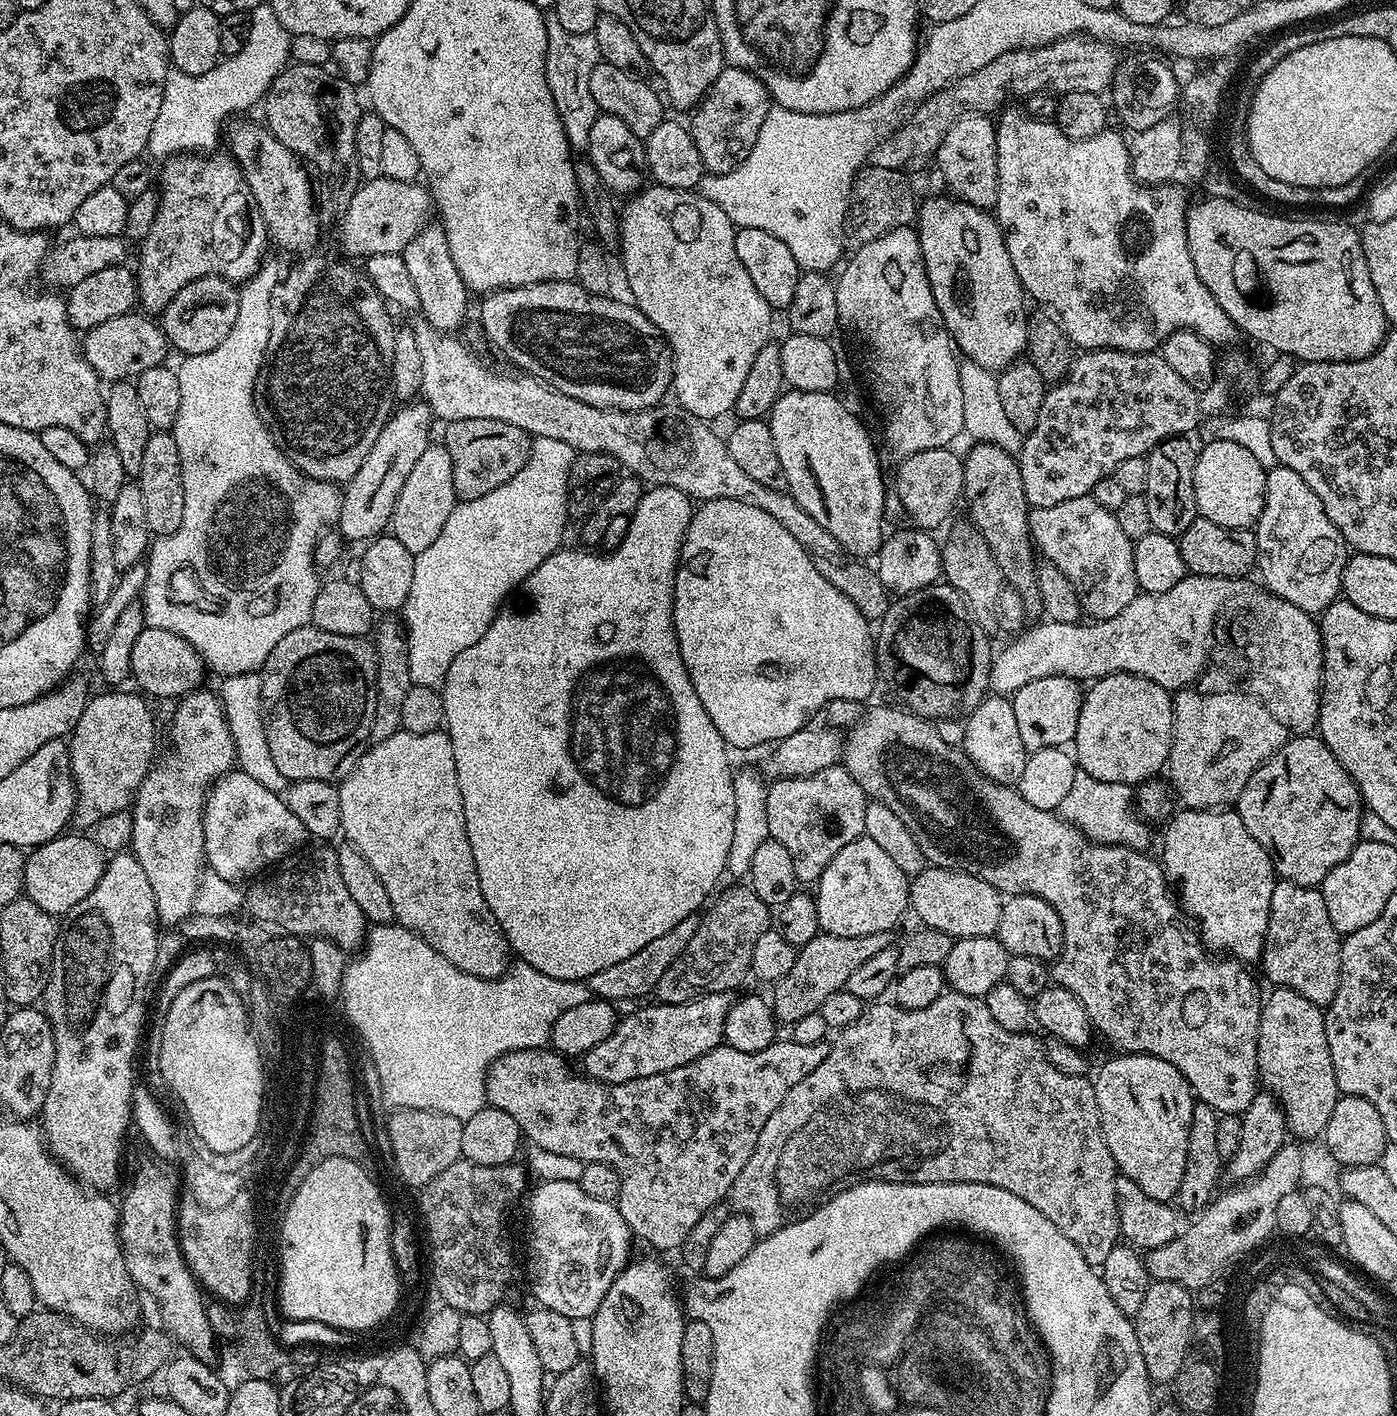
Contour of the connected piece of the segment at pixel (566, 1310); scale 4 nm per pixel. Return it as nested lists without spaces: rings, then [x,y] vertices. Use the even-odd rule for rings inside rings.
[[[543,1181],[536,1184],[537,1188],[531,1189],[528,1200],[528,1224],[532,1229],[528,1232],[528,1284],[532,1287],[533,1301],[538,1302],[539,1307],[549,1308],[550,1310],[558,1310],[558,1314],[566,1314],[566,1318],[571,1320],[578,1318],[592,1317],[598,1310],[598,1306],[602,1302],[602,1298],[606,1294],[606,1290],[610,1290],[610,1286],[614,1282],[614,1278],[618,1278],[618,1274],[624,1268],[628,1267],[630,1257],[633,1255],[632,1244],[634,1245],[634,1237],[632,1231],[626,1226],[626,1222],[622,1218],[619,1207],[613,1201],[599,1200],[598,1198],[590,1198],[590,1194],[586,1194],[586,1190],[580,1188],[579,1183],[574,1181]]]

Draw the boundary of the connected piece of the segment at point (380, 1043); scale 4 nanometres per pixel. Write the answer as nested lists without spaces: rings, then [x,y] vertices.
[[[399,922],[375,925],[367,933],[366,943],[363,945],[362,951],[366,954],[366,958],[360,960],[348,972],[346,991],[347,1013],[349,1016],[347,1023],[356,1027],[356,1032],[360,1035],[361,1042],[368,1047],[368,1052],[372,1055],[372,1064],[378,1068],[380,1088],[384,1091],[385,1098],[393,1104],[391,1107],[396,1110],[417,1108],[418,1110],[450,1114],[462,1121],[468,1120],[474,1114],[478,1114],[478,1110],[486,1107],[488,1067],[499,1056],[514,1050],[530,1050],[531,1048],[545,1047],[551,1041],[552,1027],[557,1018],[566,1010],[570,1010],[573,1006],[578,1006],[590,999],[587,983],[579,980],[550,978],[550,974],[542,974],[542,970],[534,970],[534,966],[523,962],[513,963],[510,970],[505,972],[503,976],[499,976],[497,980],[483,980],[474,974],[466,974],[462,970],[458,970],[458,966],[446,962],[446,958],[442,958],[442,954],[438,954],[438,950],[431,948],[418,933],[410,931]]]

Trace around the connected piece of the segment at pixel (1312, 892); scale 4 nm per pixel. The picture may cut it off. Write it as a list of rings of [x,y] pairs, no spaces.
[[[1277,879],[1270,898],[1268,929],[1264,939],[1262,965],[1269,985],[1289,988],[1302,994],[1322,1010],[1334,1002],[1340,985],[1341,933],[1334,930],[1326,902],[1322,902],[1319,887],[1298,886],[1289,880]]]

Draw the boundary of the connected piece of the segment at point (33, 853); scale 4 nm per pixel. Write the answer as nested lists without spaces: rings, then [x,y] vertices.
[[[58,835],[27,853],[24,879],[27,899],[42,906],[42,910],[57,918],[63,917],[74,906],[78,906],[78,902],[82,902],[82,898],[86,898],[86,894],[90,894],[90,890],[98,886],[106,863],[106,854],[92,841],[91,835],[68,835]]]

